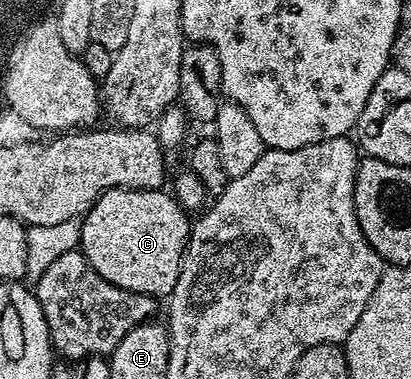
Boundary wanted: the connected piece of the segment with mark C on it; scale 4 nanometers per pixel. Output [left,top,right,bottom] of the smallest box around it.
[80,189,192,300]

